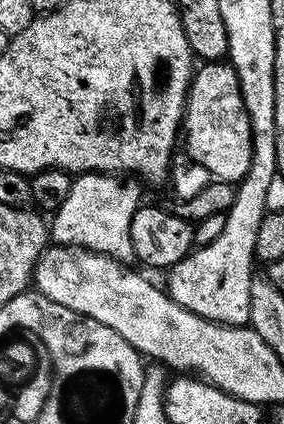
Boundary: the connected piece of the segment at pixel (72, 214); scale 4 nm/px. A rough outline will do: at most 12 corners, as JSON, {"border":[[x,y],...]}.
{"border":[[84,172],[49,220],[56,245],[120,262],[138,179]]}

